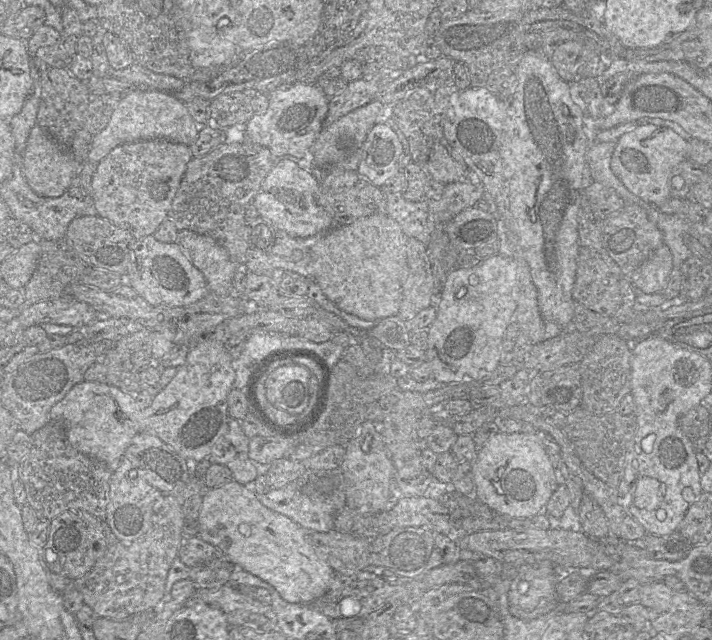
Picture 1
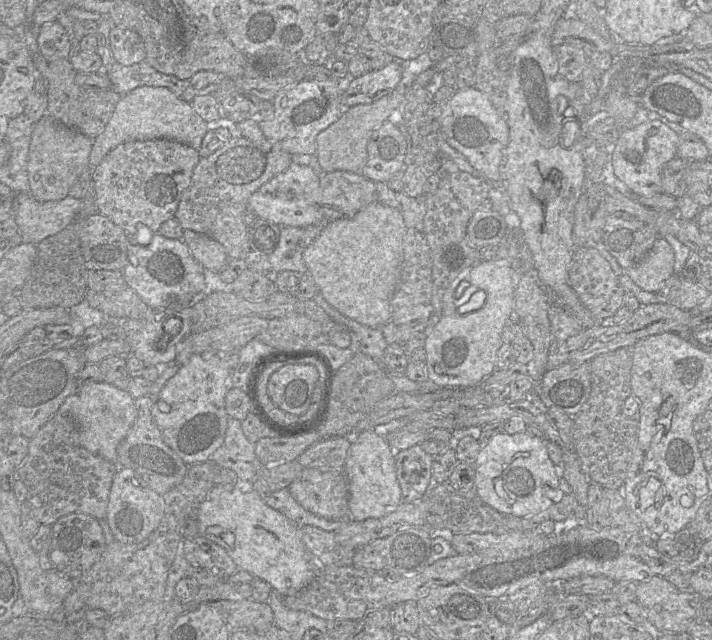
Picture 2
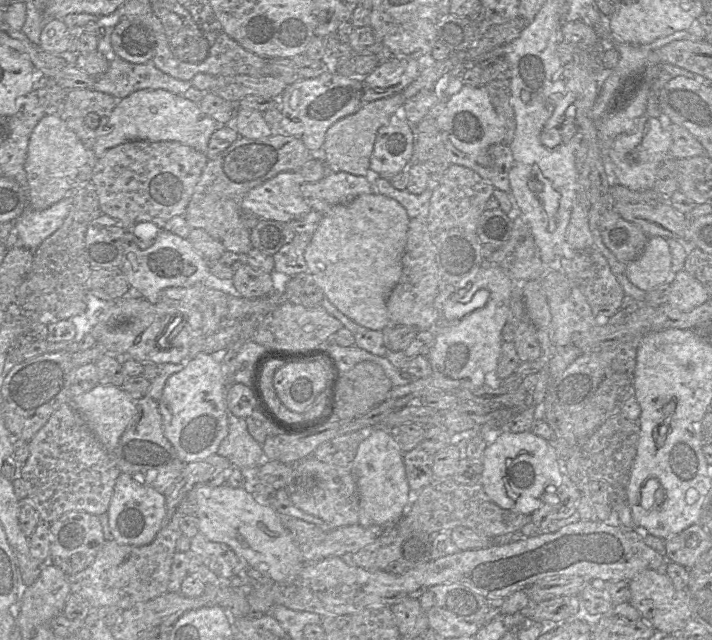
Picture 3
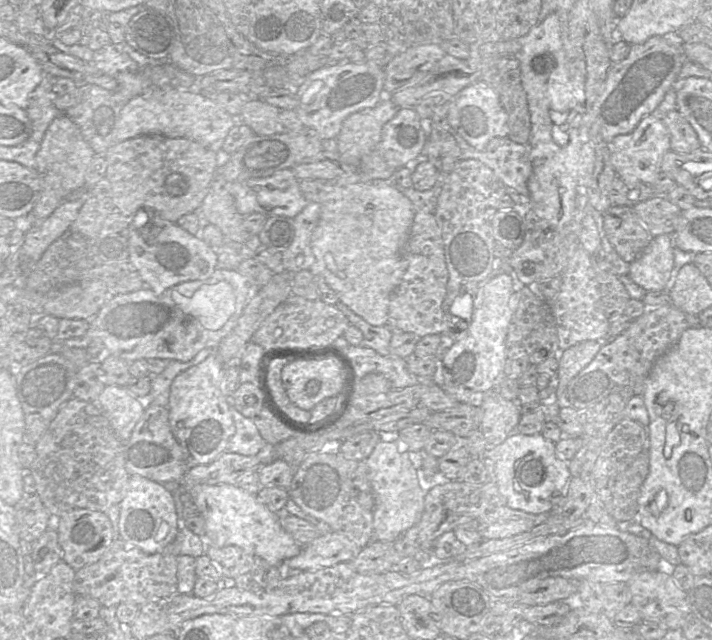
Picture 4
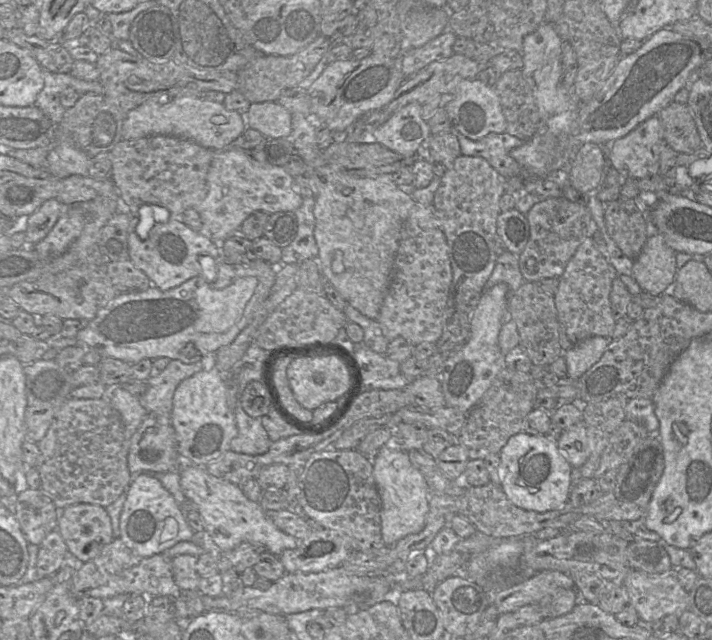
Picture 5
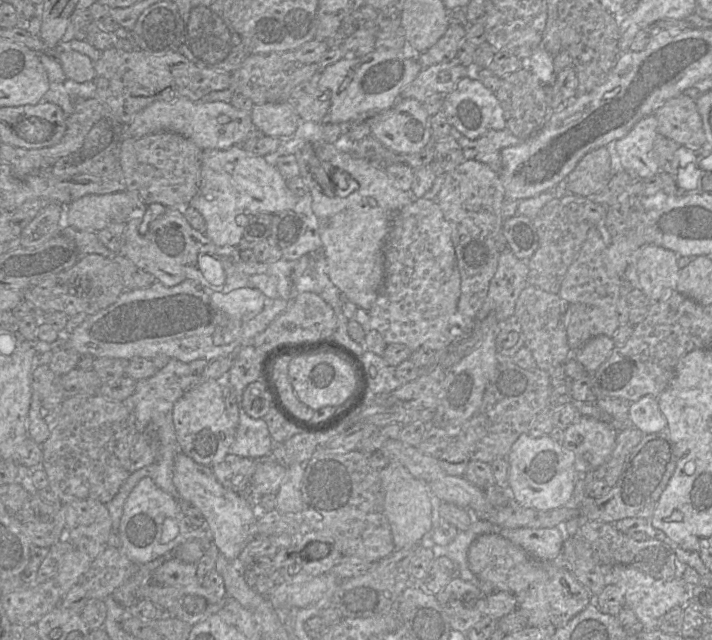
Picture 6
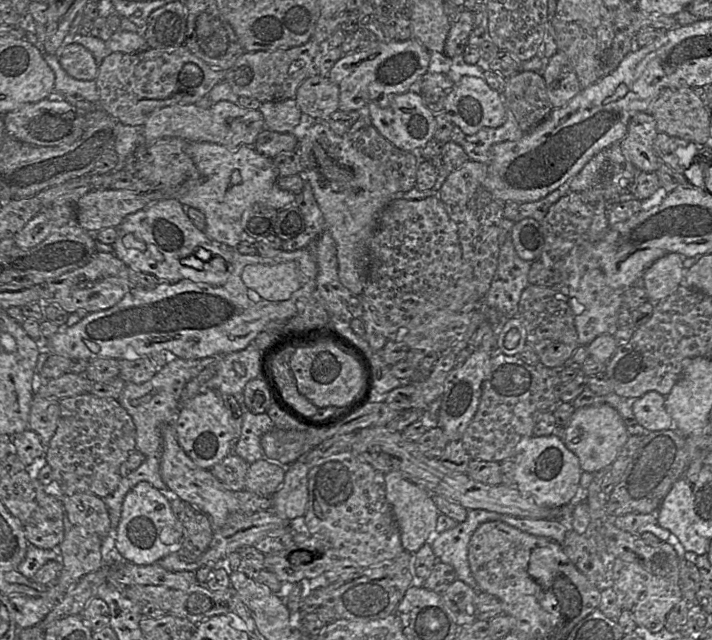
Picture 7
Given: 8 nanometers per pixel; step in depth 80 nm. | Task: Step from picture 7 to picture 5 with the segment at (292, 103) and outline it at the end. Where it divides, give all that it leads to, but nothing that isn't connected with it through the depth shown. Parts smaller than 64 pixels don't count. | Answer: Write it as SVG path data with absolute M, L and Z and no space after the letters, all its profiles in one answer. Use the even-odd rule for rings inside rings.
M277 102L251 103L245 119L247 127L257 130L265 138L287 138L291 134L291 112Z

